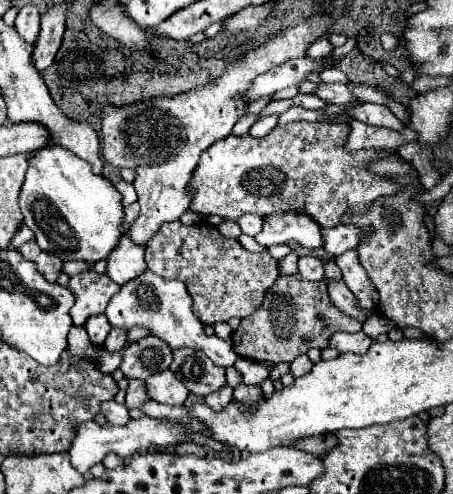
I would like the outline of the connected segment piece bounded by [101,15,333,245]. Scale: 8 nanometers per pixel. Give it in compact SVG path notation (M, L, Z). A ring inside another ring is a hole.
M313 15L303 23L295 23L293 27L267 37L263 45L241 53L207 87L191 89L175 97L153 97L149 101L139 101L123 107L103 107L101 155L113 167L127 167L135 171L133 187L139 195L141 213L131 223L129 239L133 243L147 245L147 241L161 229L163 223L179 221L179 217L189 211L193 199L189 183L193 171L197 169L199 157L215 141L227 137L237 119L245 115L249 103L243 95L251 87L253 79L289 59L305 57L309 45L327 35L331 23L331 15Z

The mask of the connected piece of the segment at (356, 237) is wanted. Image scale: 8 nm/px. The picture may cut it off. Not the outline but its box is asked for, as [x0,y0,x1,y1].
[323,225,365,255]

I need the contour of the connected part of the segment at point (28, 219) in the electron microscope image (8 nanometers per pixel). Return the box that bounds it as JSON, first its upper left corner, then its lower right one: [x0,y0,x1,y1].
[19,147,125,265]

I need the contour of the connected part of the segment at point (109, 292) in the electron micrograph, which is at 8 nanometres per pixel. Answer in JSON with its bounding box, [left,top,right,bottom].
[67,271,119,327]

